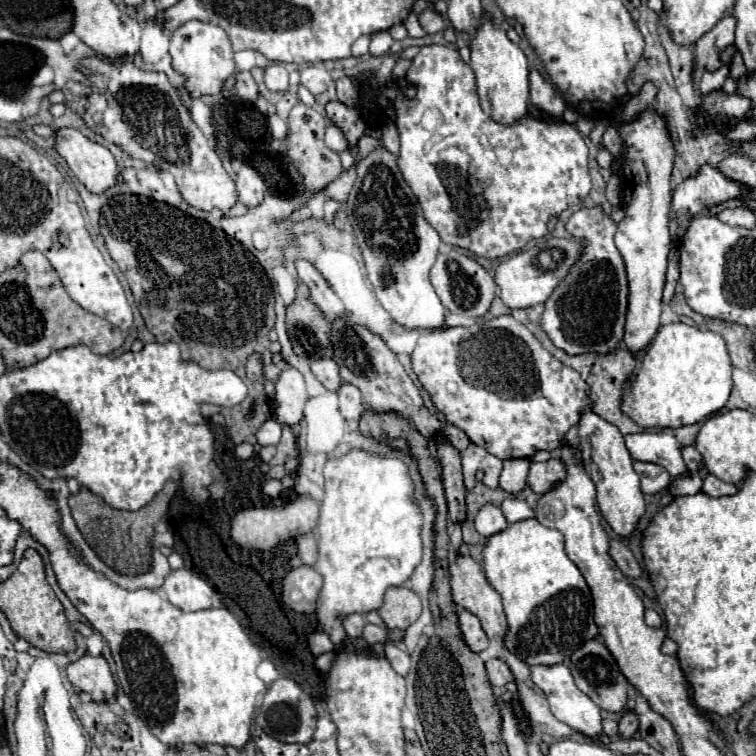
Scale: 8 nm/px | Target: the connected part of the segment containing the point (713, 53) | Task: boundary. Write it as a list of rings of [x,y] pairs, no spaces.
[[[724,15],[716,27],[712,27],[708,33],[704,33],[696,41],[696,51],[694,51],[694,65],[702,65],[708,71],[716,71],[722,63],[718,59],[718,53],[726,49],[728,45],[734,43],[734,29],[736,29],[736,19],[734,15]]]

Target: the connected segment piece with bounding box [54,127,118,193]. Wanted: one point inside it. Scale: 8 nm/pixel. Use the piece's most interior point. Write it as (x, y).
(93, 164)

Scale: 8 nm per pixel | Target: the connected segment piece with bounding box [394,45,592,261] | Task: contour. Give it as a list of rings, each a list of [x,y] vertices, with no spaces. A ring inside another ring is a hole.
[[[428,45],[428,47],[422,47],[418,51],[418,55],[412,59],[412,65],[406,73],[406,81],[412,83],[416,87],[416,97],[408,99],[404,97],[404,91],[398,91],[398,97],[394,99],[394,107],[396,107],[396,127],[400,131],[400,153],[398,153],[398,167],[402,171],[402,177],[404,181],[410,185],[412,193],[416,195],[422,211],[424,211],[424,219],[438,231],[440,239],[448,245],[458,245],[462,249],[468,249],[472,253],[476,253],[478,257],[486,257],[490,261],[494,259],[500,259],[504,255],[510,255],[514,251],[520,251],[524,249],[532,239],[542,239],[548,229],[548,219],[550,217],[556,217],[560,215],[568,205],[576,205],[580,203],[588,191],[590,191],[590,175],[588,175],[588,147],[580,135],[580,131],[566,123],[566,121],[554,121],[550,117],[532,117],[532,115],[526,115],[522,117],[520,121],[512,123],[512,125],[504,125],[504,123],[498,123],[494,121],[492,117],[488,117],[482,107],[480,107],[480,97],[476,93],[476,75],[472,71],[470,65],[466,65],[458,51],[454,47],[448,47],[448,45]]]

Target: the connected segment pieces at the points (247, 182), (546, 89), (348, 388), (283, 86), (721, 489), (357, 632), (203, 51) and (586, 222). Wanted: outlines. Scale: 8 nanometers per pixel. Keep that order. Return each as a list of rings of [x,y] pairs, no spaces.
[[[240,163],[238,177],[236,177],[236,189],[238,189],[238,201],[244,203],[246,207],[252,207],[262,201],[266,185],[252,165]]]
[[[530,69],[530,101],[550,117],[562,117],[562,111],[566,109],[562,95],[558,95],[552,83],[546,81],[538,69]]]
[[[342,383],[338,389],[338,399],[340,399],[340,413],[346,419],[360,419],[362,413],[366,411],[362,405],[362,393],[354,385]]]
[[[272,63],[270,67],[266,67],[264,83],[274,93],[286,91],[288,89],[288,71],[286,71],[286,67],[282,63]]]
[[[706,475],[704,483],[702,483],[702,493],[710,495],[710,497],[722,497],[722,495],[732,495],[736,493],[736,485],[724,483],[714,475]]]
[[[352,613],[352,615],[348,615],[348,617],[342,617],[342,625],[344,625],[348,637],[354,637],[354,639],[356,639],[356,637],[362,635],[362,629],[364,629],[366,621],[364,621],[362,615]]]
[[[188,21],[178,27],[170,39],[170,55],[174,61],[174,69],[178,69],[186,77],[186,89],[198,89],[200,93],[212,95],[222,89],[220,81],[234,75],[234,59],[232,47],[226,33],[218,25],[208,25],[202,21]]]
[[[582,207],[568,219],[566,231],[582,243],[582,251],[576,265],[568,271],[568,277],[560,281],[544,303],[542,329],[550,341],[568,355],[612,353],[612,349],[620,349],[622,345],[628,309],[626,267],[612,239],[616,223],[602,207]]]

